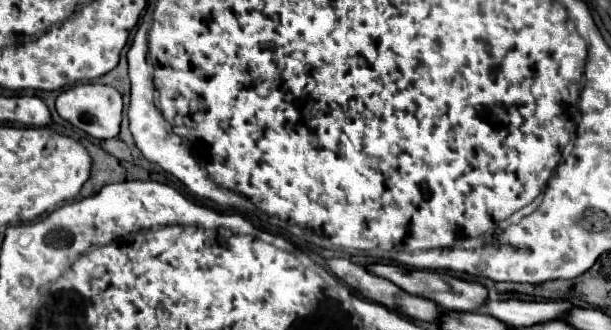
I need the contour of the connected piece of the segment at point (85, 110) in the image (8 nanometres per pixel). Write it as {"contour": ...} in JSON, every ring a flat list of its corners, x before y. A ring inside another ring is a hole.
{"contour":[[77,84,71,86,67,90,63,90,57,96,57,114,71,122,73,126,81,128,83,132,107,140,107,138,115,138,119,134,121,128,121,118,123,118,123,98,121,94,111,88,111,86,103,86,103,84]]}

